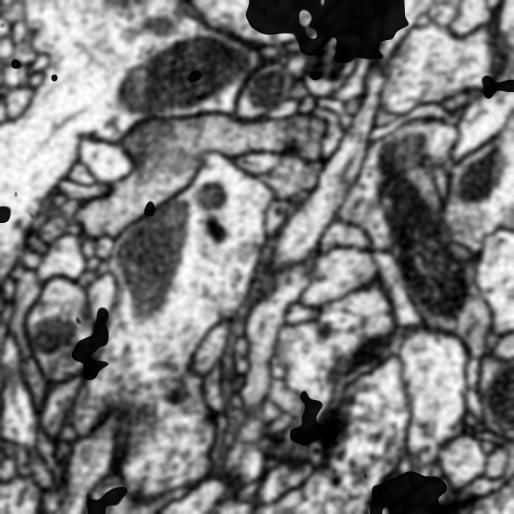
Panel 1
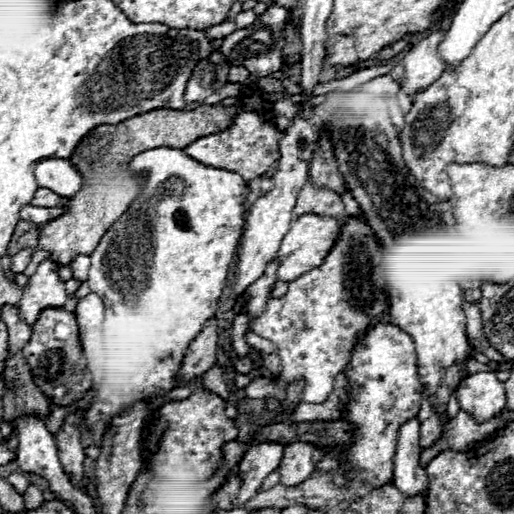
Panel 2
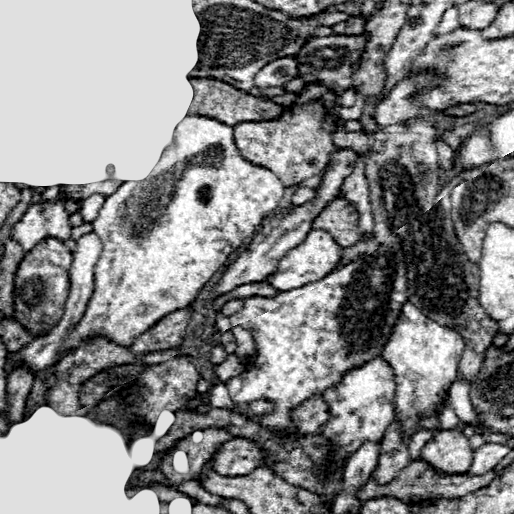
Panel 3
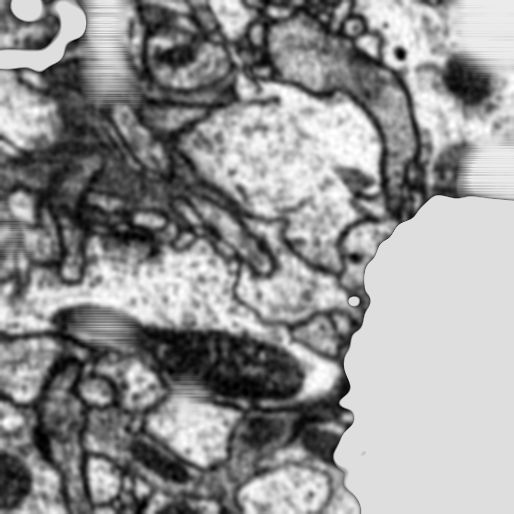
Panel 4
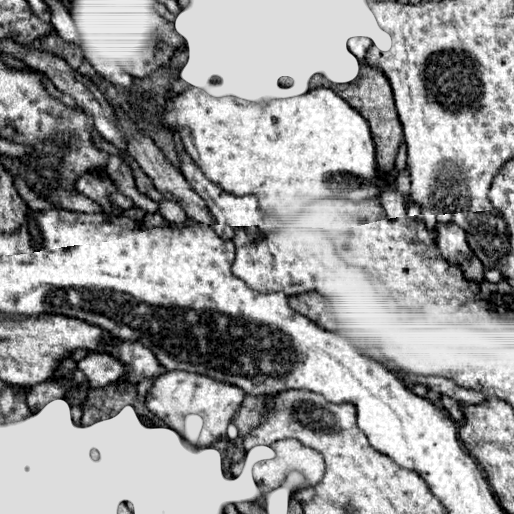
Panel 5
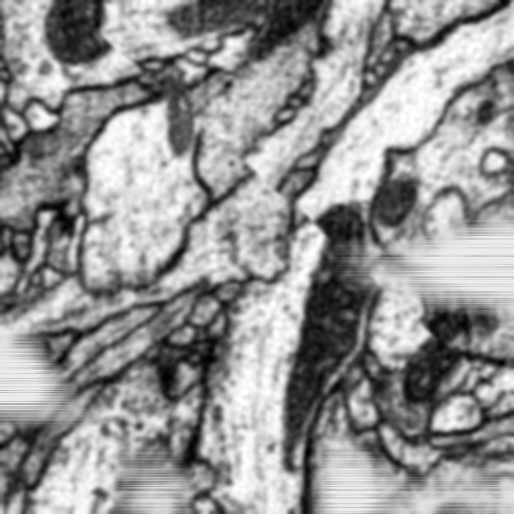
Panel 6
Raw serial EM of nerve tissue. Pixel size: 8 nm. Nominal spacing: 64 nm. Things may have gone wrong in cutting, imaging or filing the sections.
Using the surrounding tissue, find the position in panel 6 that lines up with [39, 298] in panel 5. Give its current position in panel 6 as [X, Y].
[289, 476]

